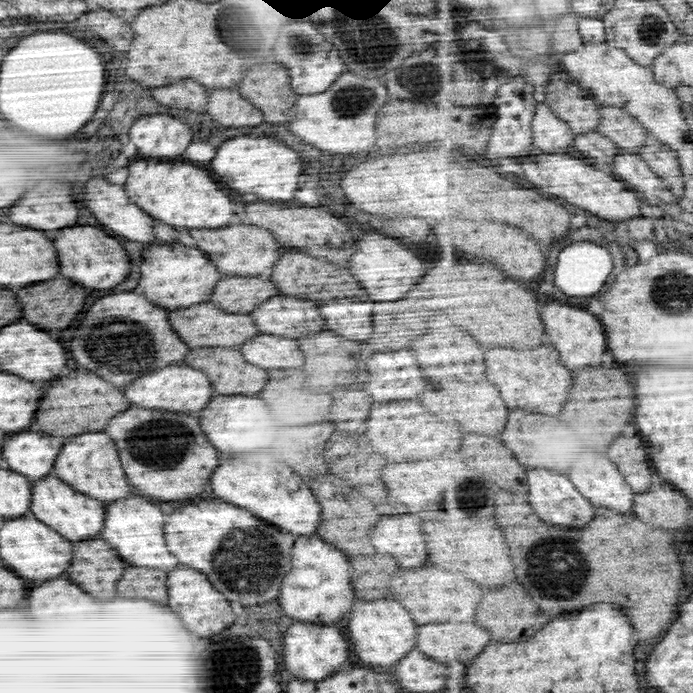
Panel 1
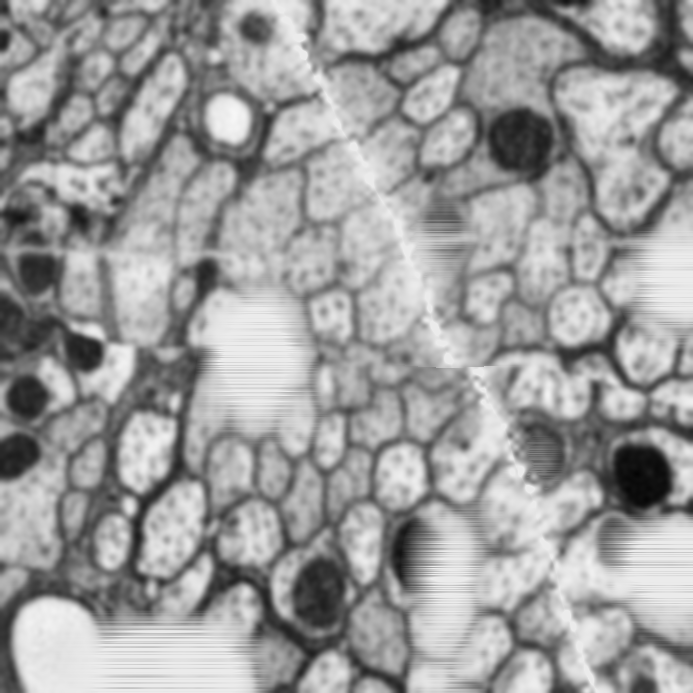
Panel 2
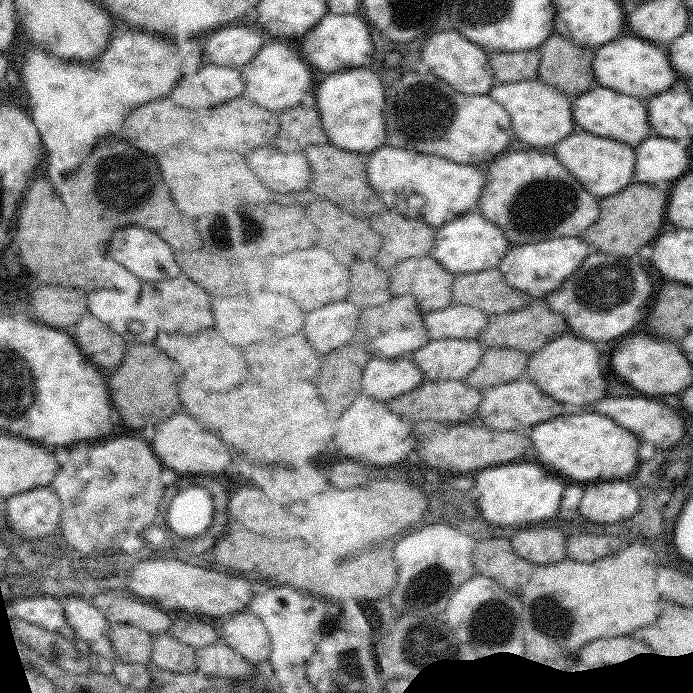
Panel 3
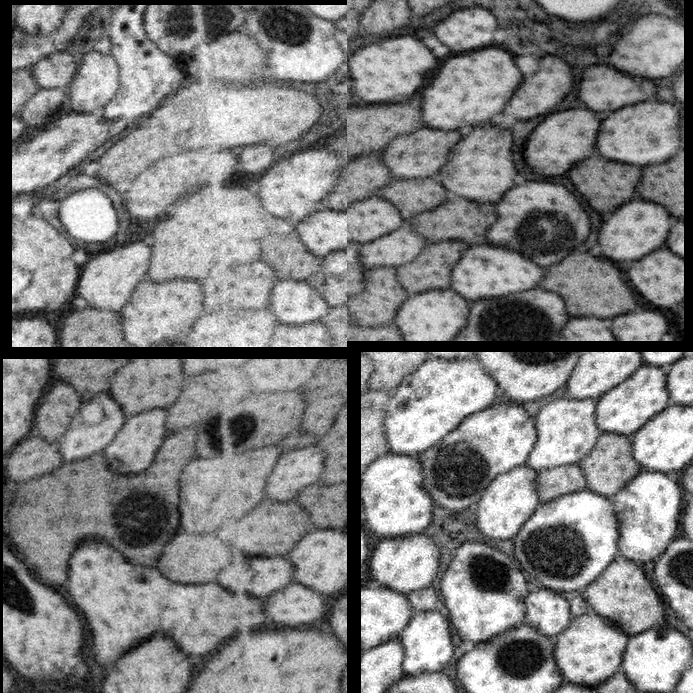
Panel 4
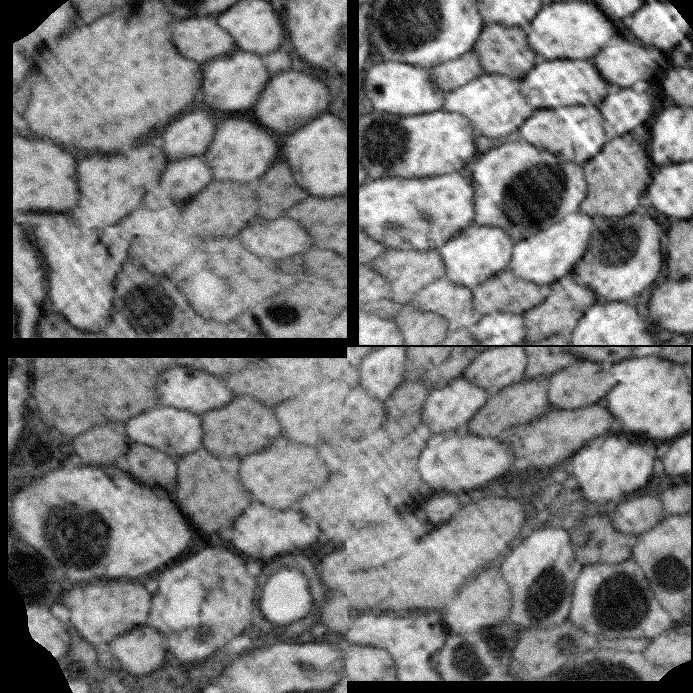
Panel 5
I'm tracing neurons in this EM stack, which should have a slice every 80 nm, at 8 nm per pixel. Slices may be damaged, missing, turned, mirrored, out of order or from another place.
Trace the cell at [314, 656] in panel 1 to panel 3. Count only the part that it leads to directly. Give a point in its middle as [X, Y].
[339, 42]

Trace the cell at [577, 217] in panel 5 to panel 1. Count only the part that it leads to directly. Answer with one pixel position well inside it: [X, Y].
[176, 388]

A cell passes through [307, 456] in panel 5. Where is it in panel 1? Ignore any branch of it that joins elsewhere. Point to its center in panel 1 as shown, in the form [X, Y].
[530, 379]

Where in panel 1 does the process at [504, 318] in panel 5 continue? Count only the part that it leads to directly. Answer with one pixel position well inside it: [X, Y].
[266, 353]

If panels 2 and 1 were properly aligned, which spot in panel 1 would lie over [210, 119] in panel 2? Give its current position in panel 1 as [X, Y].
[581, 249]

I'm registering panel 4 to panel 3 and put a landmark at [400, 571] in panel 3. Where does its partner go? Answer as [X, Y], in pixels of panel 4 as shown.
[268, 49]

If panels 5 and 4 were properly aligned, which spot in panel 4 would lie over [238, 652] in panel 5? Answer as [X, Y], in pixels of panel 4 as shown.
[17, 203]

